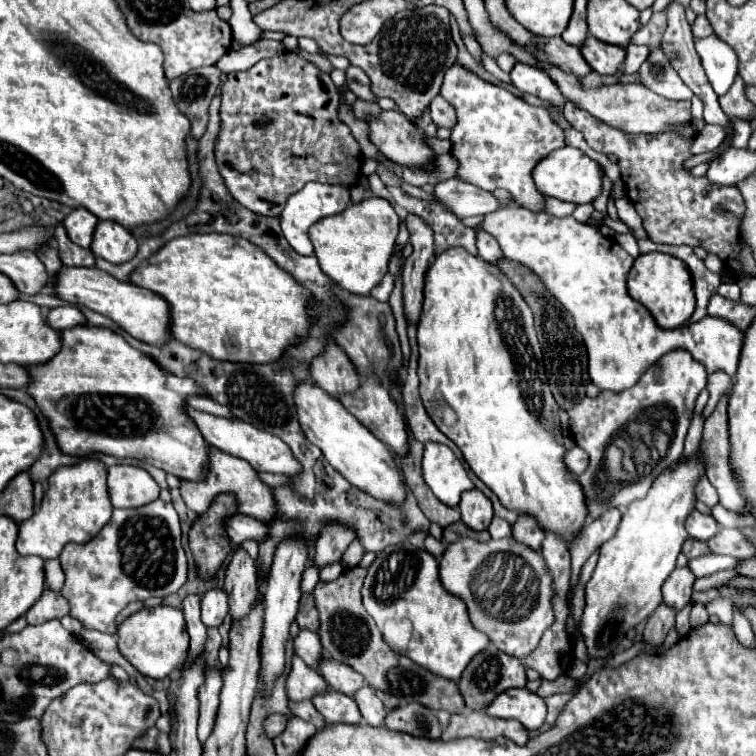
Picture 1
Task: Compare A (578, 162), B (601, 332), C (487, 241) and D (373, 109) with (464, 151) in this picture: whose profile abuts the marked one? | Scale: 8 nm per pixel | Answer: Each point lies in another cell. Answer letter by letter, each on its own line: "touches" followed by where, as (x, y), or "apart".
A: touches (535, 168)
B: touches (529, 209)
C: apart
D: apart

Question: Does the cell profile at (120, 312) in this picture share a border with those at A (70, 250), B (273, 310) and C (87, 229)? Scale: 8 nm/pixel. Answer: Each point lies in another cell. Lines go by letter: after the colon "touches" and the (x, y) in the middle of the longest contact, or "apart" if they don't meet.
A: touches (78, 266)
B: touches (160, 297)
C: apart

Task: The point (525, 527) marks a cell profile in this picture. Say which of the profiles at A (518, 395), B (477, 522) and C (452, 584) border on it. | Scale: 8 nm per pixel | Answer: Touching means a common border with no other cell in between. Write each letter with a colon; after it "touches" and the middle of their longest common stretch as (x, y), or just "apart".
A: touches (535, 518)
B: apart
C: touches (524, 543)

